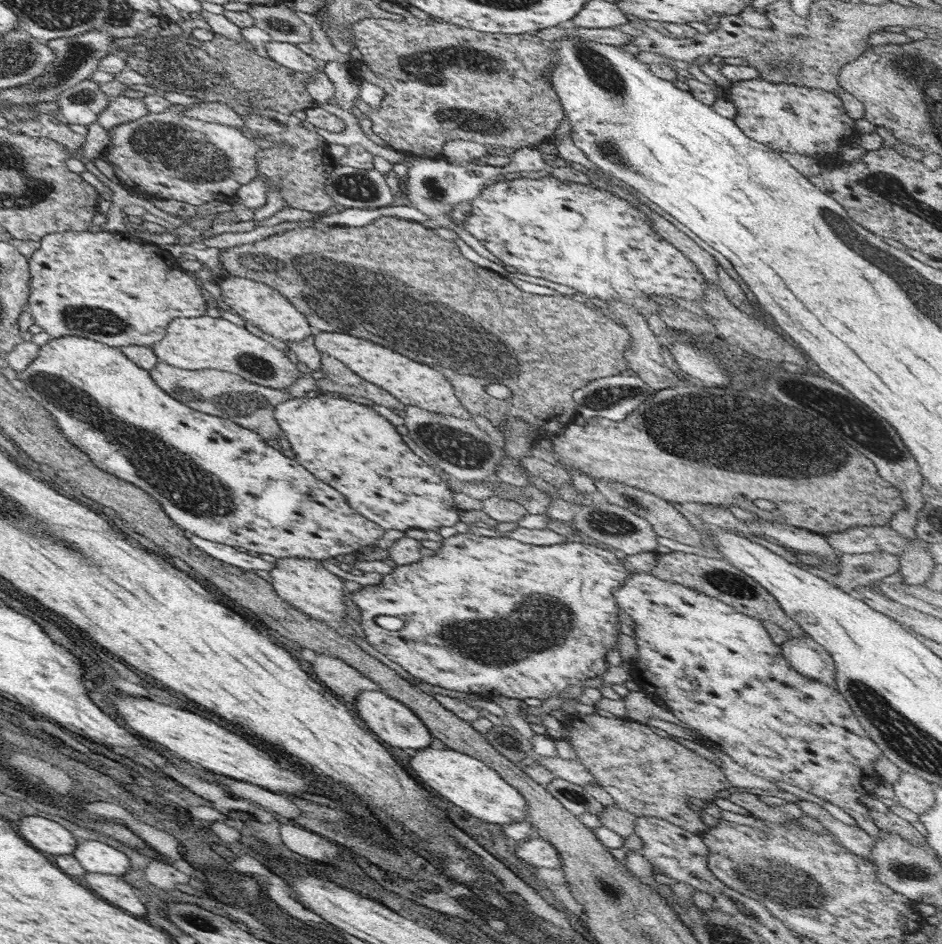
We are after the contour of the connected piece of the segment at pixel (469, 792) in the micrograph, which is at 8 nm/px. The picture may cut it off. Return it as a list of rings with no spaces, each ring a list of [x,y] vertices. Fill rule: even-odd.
[[[430,746],[411,756],[410,766],[421,782],[426,782],[444,798],[484,822],[505,826],[523,822],[529,817],[527,803],[520,792],[502,779],[494,769],[468,754],[448,748],[434,749]]]

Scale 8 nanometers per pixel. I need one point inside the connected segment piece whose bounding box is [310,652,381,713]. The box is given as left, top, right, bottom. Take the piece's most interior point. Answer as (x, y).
(339, 677)

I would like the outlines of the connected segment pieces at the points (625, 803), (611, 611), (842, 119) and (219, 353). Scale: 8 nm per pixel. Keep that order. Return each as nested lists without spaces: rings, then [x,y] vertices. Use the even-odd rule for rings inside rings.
[[[580,715],[565,741],[596,778],[598,785],[615,801],[615,806],[634,817],[655,817],[693,833],[708,830],[698,812],[688,806],[690,798],[714,801],[716,792],[731,789],[723,769],[714,762],[680,745],[671,737],[660,737],[647,724],[629,719]]]
[[[456,533],[456,535],[443,538],[442,547],[432,556],[422,557],[414,564],[398,565],[389,574],[384,574],[380,583],[362,586],[360,592],[349,594],[349,598],[360,609],[360,626],[366,635],[367,642],[378,652],[385,654],[390,660],[397,662],[412,676],[444,687],[446,690],[456,692],[469,692],[482,694],[490,699],[495,696],[507,696],[530,702],[540,703],[547,698],[561,696],[569,686],[577,684],[580,680],[590,680],[596,676],[602,676],[609,668],[606,665],[606,654],[614,648],[618,648],[618,634],[620,634],[620,613],[623,611],[616,603],[614,590],[622,586],[631,572],[623,562],[608,548],[600,548],[587,543],[564,542],[552,546],[532,546],[518,540],[512,540],[506,536],[486,537],[473,533]],[[376,616],[397,616],[404,621],[400,630],[390,631],[380,627],[374,618]]]
[[[756,78],[731,82],[723,98],[736,106],[732,119],[746,136],[786,154],[796,152],[805,156],[820,156],[838,152],[844,135],[850,138],[857,128],[855,119],[845,112],[840,97],[810,86],[776,84]]]
[[[204,315],[196,318],[174,318],[164,338],[150,348],[160,362],[186,372],[215,369],[236,374],[259,386],[275,390],[288,389],[301,376],[298,368],[282,351],[222,317]]]

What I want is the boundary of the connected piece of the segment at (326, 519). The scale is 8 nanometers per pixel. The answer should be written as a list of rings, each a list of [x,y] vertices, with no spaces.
[[[63,337],[50,339],[47,344],[40,348],[38,357],[28,367],[24,368],[18,378],[26,384],[24,391],[35,402],[38,402],[56,420],[62,434],[78,448],[82,450],[90,462],[104,472],[122,478],[130,484],[145,490],[158,504],[162,510],[184,531],[194,533],[200,538],[226,544],[239,550],[258,552],[258,554],[270,554],[278,558],[312,558],[312,560],[326,560],[335,558],[340,554],[356,554],[360,548],[375,546],[376,541],[382,538],[385,529],[382,526],[368,520],[352,508],[347,500],[336,490],[314,478],[312,474],[299,466],[292,458],[284,456],[282,451],[273,448],[266,443],[262,435],[236,424],[230,419],[211,414],[202,414],[199,410],[189,408],[180,404],[178,400],[170,397],[158,384],[148,371],[131,362],[119,349],[111,347],[106,343],[98,343],[86,338]]]

